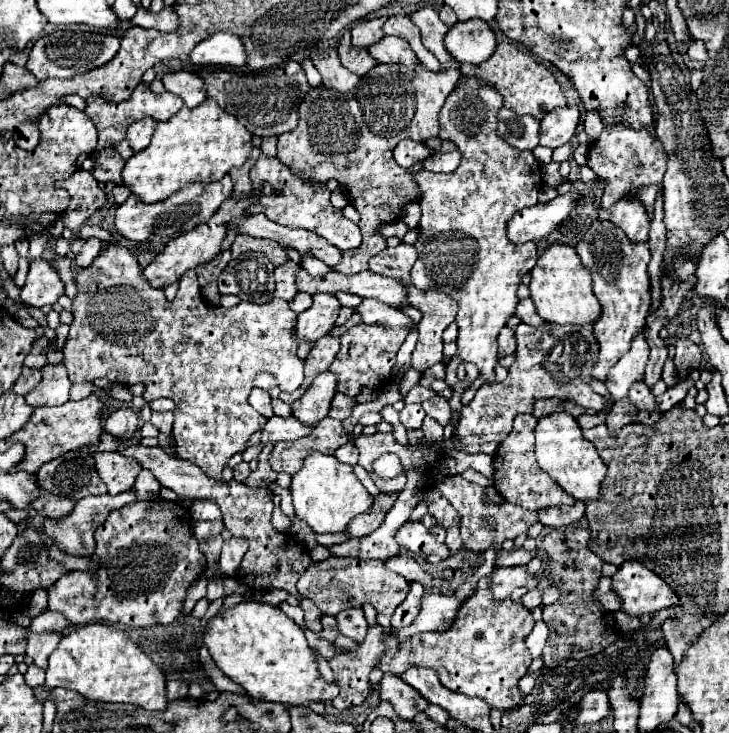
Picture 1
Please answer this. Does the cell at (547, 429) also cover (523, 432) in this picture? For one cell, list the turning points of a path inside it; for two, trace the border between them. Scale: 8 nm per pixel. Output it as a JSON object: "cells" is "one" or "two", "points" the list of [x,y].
{"cells":"two","points":[[539,419],[537,426],[535,426],[535,456],[538,460],[539,468],[546,471],[558,483]]}

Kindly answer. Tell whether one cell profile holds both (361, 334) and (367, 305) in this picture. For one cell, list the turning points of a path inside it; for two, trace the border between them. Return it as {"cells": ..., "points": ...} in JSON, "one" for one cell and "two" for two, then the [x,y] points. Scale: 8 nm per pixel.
{"cells":"two","points":[[361,322],[367,323],[368,325],[377,325],[387,328],[406,328],[409,330]]}

